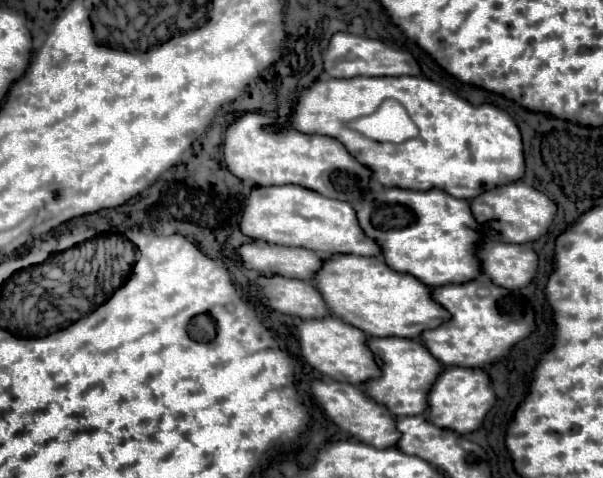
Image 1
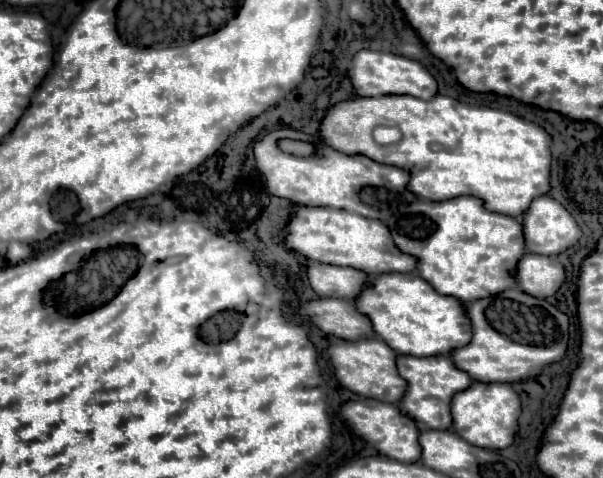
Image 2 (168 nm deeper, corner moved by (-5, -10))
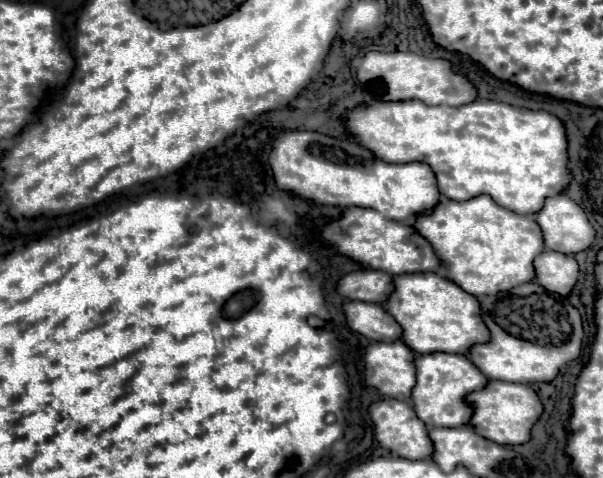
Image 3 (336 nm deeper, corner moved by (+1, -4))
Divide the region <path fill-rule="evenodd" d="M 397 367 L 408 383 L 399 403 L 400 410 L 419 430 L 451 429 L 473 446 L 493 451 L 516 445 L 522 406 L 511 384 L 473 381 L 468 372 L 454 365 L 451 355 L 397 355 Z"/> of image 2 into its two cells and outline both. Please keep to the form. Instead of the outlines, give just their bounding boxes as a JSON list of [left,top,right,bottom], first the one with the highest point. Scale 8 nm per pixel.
[[397,355,473,431],[451,381,522,451]]

